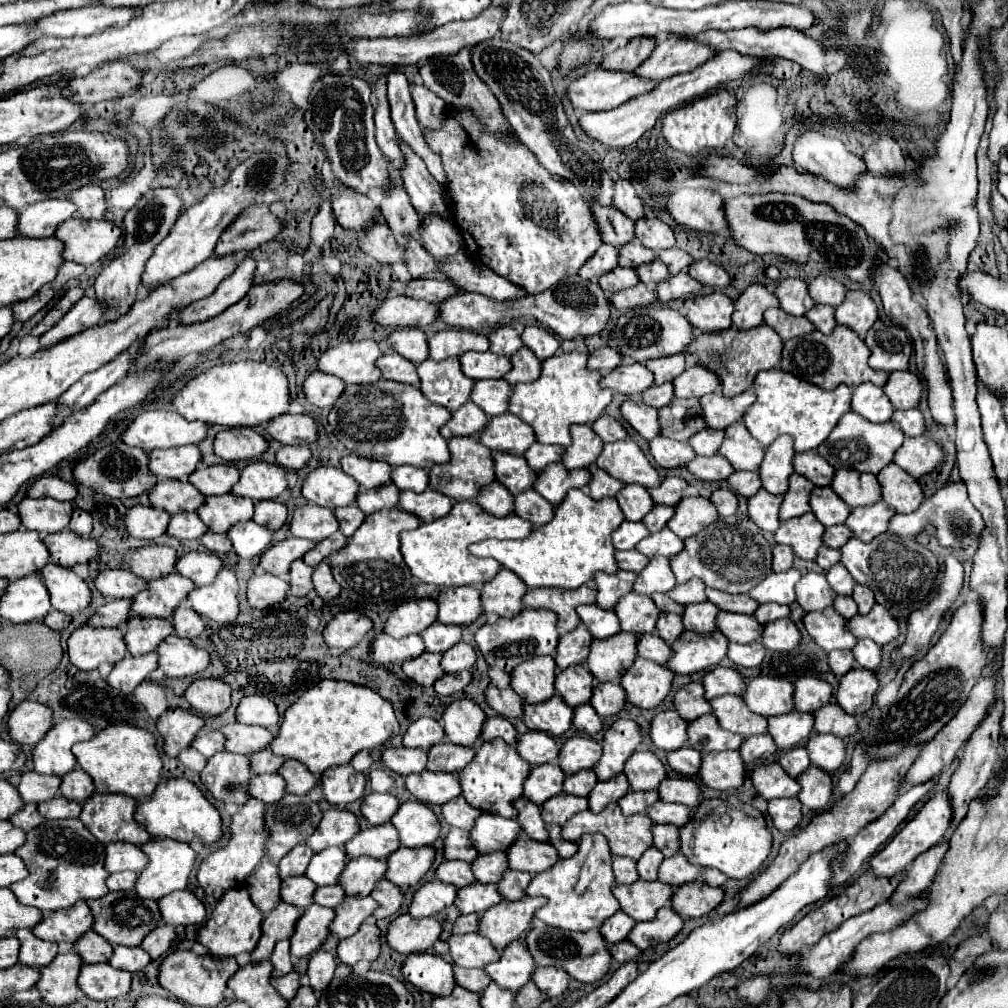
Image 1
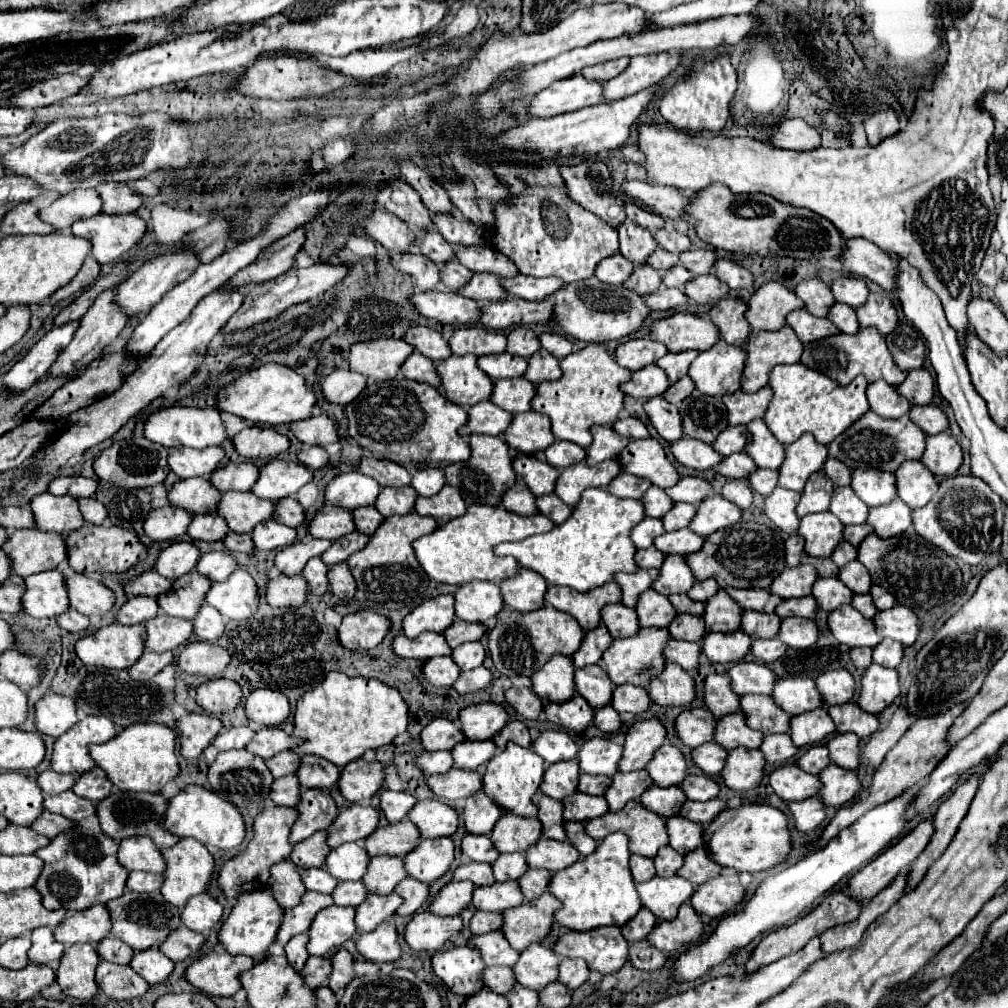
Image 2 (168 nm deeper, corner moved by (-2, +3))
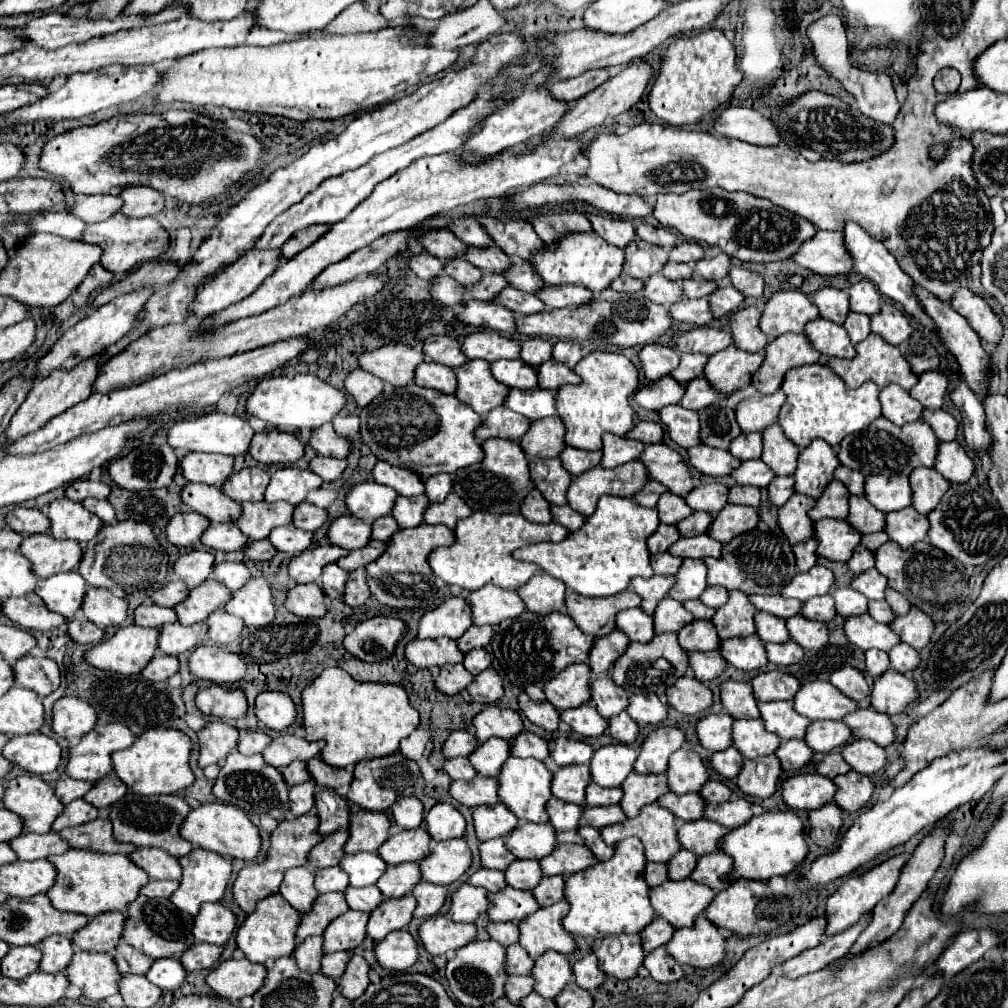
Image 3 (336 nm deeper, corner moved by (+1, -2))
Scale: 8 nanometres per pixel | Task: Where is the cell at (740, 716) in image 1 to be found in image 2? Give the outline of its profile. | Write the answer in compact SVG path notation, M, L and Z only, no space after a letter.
M742 694L740 710L746 718L746 724L752 730L760 730L764 734L772 732L788 732L790 716L778 708L770 696L764 694Z

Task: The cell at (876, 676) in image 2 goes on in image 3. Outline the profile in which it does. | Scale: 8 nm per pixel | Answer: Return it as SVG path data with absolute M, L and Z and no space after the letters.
M889 669L875 681L871 697L873 697L871 707L875 711L897 715L897 713L903 713L909 703L919 699L919 691L917 691L915 679Z

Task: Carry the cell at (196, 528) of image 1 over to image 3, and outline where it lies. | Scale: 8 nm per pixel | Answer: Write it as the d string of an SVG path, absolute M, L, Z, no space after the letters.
M221 523L221 525L211 525L203 533L201 543L215 551L243 551L251 541L239 531L235 523Z

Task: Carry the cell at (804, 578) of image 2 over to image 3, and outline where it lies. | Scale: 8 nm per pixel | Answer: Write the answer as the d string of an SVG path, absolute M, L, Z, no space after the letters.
M815 565L807 573L797 573L795 579L783 587L783 597L795 597L799 601L807 601L817 595L827 595L835 585L835 573L825 565Z

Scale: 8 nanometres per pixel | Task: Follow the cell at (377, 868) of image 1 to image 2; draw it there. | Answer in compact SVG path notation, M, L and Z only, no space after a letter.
M374 856L370 860L370 870L366 870L366 878L362 884L370 894L390 894L394 886L406 878L406 870L402 860L396 856Z

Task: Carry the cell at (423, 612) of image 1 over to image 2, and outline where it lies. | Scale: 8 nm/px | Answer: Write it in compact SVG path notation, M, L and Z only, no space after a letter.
M436 596L416 606L404 620L402 630L408 638L422 632L442 632L454 622L454 596Z

